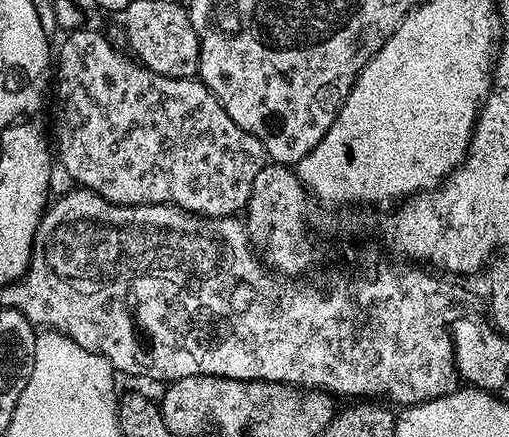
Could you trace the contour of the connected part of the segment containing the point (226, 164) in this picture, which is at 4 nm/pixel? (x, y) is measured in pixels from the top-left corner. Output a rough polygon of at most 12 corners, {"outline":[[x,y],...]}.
{"outline":[[89,27],[57,160],[117,205],[241,214],[264,164],[207,85]]}

